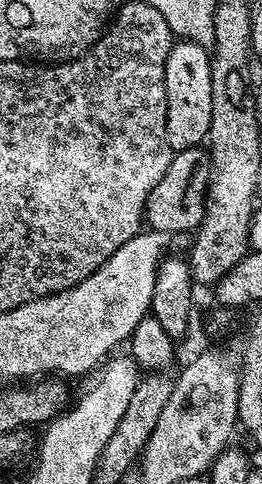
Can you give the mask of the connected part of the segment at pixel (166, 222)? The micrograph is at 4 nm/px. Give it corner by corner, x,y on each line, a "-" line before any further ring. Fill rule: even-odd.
204,148
177,150
166,168
166,176
154,186
148,197
146,222
155,233
175,236
184,234
188,229
200,227
204,219
204,203
208,200
208,182
212,179
212,160
-
192,178
192,182
190,179

